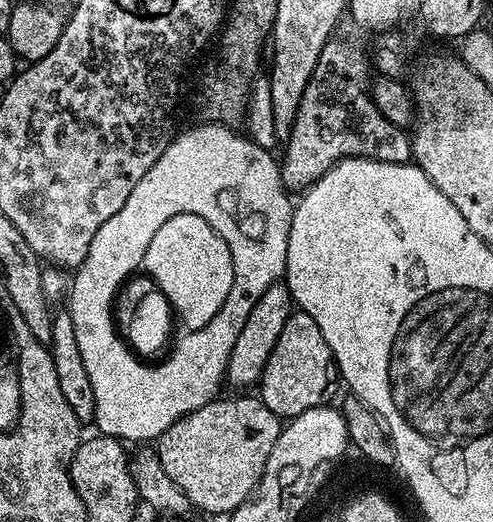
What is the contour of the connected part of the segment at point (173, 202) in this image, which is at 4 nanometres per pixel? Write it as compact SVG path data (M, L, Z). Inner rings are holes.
M204 123L198 128L189 128L186 132L181 130L174 135L167 150L163 150L159 162L155 162L155 166L151 166L151 170L139 178L135 190L131 190L127 202L123 202L123 207L116 214L111 214L103 226L99 226L95 238L91 238L87 258L83 258L81 265L72 273L67 288L67 310L75 326L75 343L79 346L83 366L87 366L87 378L91 378L91 386L95 390L93 420L97 424L96 431L122 442L156 442L172 424L179 422L179 418L218 399L220 392L217 391L221 384L226 383L225 371L231 350L235 350L235 338L239 338L239 330L243 330L243 322L247 322L251 306L259 302L267 286L278 283L285 274L287 238L295 204L281 180L278 157L276 160L270 149L259 147L248 135L241 133L240 136L240 131L226 128L223 124ZM179 214L197 214L218 232L231 252L234 277L227 300L211 322L201 329L186 331L185 337L178 344L176 341L160 362L146 362L130 352L128 344L121 339L115 323L115 301L122 284L142 267L147 246L155 232L169 218Z

